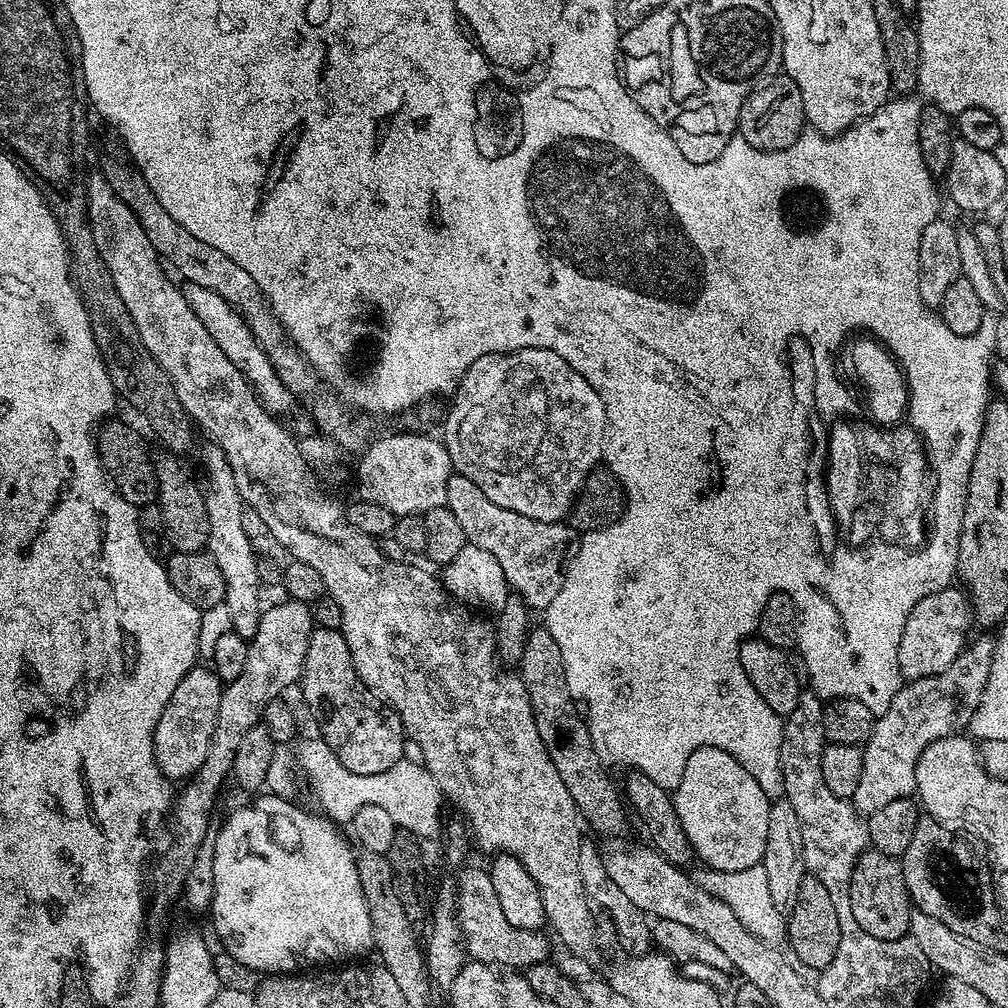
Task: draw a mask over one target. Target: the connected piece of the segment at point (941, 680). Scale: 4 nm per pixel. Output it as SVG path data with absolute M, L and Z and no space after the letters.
M991 639L973 644L971 641L942 674L907 681L894 702L890 702L890 710L875 717L872 734L863 745L862 778L851 799L857 812L867 814L895 800L909 799L916 791L916 763L926 746L969 727L971 715L987 687L993 645Z

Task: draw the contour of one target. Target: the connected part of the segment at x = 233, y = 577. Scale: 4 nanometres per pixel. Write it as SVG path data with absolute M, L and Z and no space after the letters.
M214 442L205 443L200 460L204 463L204 482L202 491L208 515L208 547L206 551L218 562L222 578L226 582L224 606L229 616L231 631L242 639L251 641L258 630L262 603L260 604L260 568L256 565L256 552L252 549L252 540L244 529L246 505L240 499L238 486L234 486L234 474L226 462L226 453Z

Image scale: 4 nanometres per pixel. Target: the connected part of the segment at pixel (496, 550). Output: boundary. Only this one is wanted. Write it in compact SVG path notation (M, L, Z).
M453 474L446 486L446 507L452 511L454 518L458 518L465 541L486 550L496 559L498 566L502 566L502 574L506 574L509 589L521 596L529 609L546 610L550 602L554 602L554 594L558 594L562 586L562 573L574 544L574 532L567 523L542 522L538 518L526 518L526 514L514 514L514 510L506 510L506 506L494 506L494 502L490 502L490 498L486 498L486 494L482 494L482 490L470 482L470 478L459 474Z

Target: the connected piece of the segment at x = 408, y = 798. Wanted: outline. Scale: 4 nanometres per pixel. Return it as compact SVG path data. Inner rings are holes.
M323 738L308 740L300 748L300 768L306 779L312 783L312 792L320 803L319 811L333 822L351 821L352 815L362 806L382 806L390 818L406 832L413 832L418 838L435 837L436 820L442 814L442 793L438 782L423 763L411 758L399 760L390 770L382 774L354 774L338 762Z

